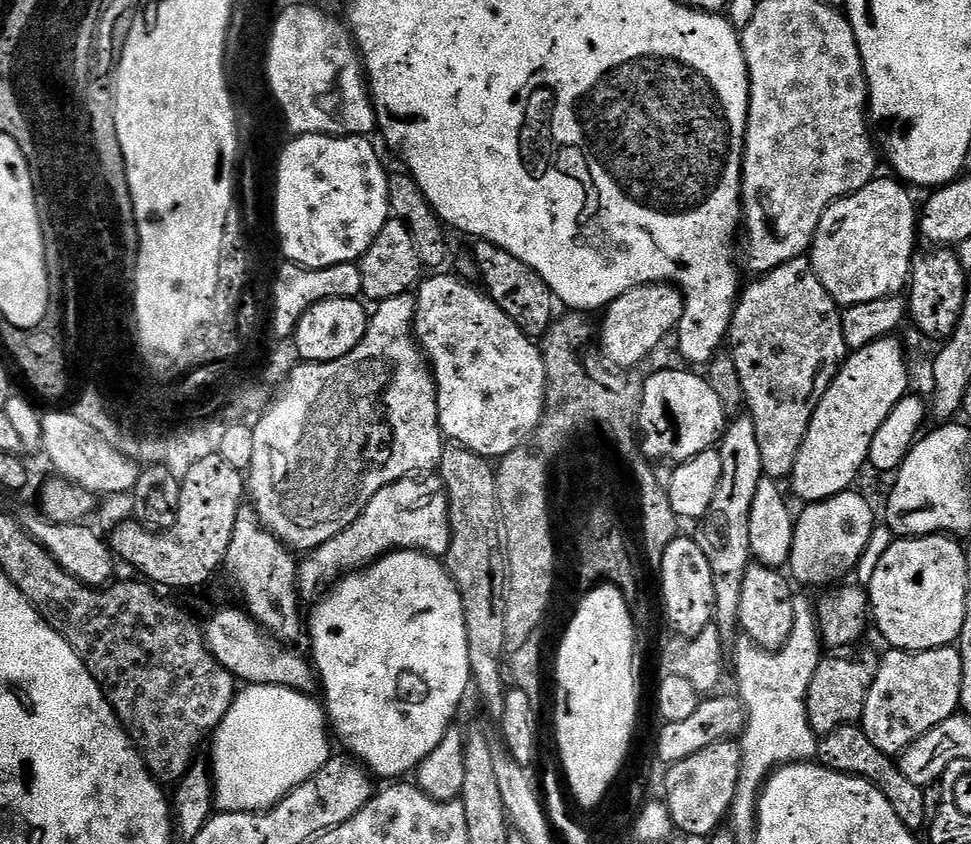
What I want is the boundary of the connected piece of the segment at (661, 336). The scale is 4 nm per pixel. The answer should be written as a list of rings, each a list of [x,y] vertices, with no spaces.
[[[671,284],[638,286],[608,305],[603,313],[604,321],[599,321],[598,324],[599,347],[605,357],[612,356],[611,363],[617,369],[635,369],[654,346],[669,339],[677,331],[683,313],[684,298],[680,295],[679,288],[674,288]]]

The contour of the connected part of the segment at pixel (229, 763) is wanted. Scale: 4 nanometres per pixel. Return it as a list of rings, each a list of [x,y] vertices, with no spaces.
[[[250,684],[237,691],[236,701],[211,741],[210,771],[219,811],[266,812],[322,770],[330,758],[330,725],[323,703],[312,698],[280,685]]]

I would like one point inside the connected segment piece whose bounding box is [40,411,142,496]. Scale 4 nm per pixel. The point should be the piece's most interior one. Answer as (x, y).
(78, 455)

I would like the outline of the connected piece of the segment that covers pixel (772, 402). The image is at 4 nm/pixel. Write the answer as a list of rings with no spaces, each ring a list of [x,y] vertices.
[[[807,255],[794,258],[790,262],[765,272],[759,278],[753,280],[756,281],[749,288],[747,285],[737,299],[736,309],[732,315],[732,324],[728,328],[726,340],[729,345],[732,343],[730,355],[733,358],[734,365],[737,366],[738,376],[741,379],[747,415],[751,416],[754,422],[754,434],[758,438],[758,451],[762,453],[762,470],[767,479],[780,482],[783,481],[783,476],[784,479],[791,477],[794,470],[794,462],[798,462],[798,450],[806,438],[806,430],[810,430],[810,422],[814,418],[814,410],[818,410],[818,402],[822,402],[822,394],[826,394],[826,390],[830,390],[830,382],[834,382],[834,378],[839,374],[844,361],[848,359],[850,350],[842,338],[841,305],[836,303],[833,296],[826,290],[826,286],[822,286],[822,282],[818,282],[818,278],[812,269],[812,261]]]

